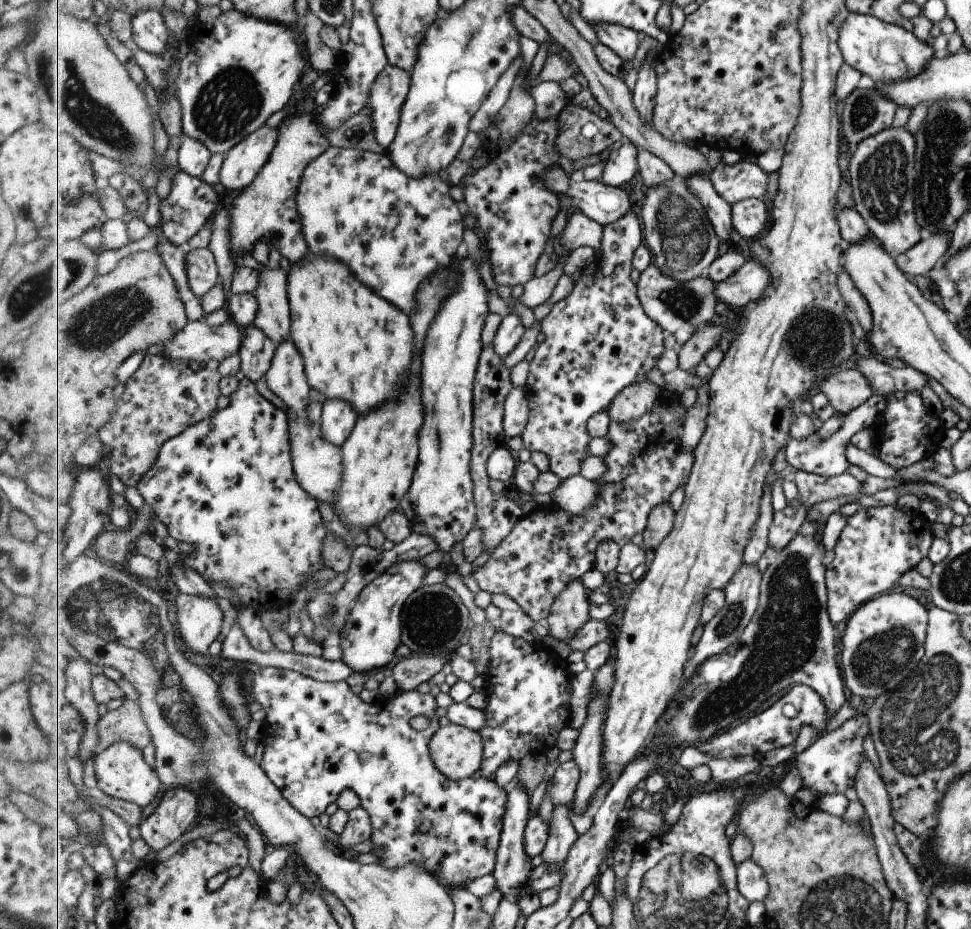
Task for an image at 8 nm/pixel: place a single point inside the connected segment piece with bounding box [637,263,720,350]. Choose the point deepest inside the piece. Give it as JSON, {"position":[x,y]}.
{"position":[681,308]}

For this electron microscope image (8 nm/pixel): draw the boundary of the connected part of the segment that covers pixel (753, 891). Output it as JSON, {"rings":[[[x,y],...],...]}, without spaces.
{"rings":[[[752,858],[738,865],[738,888],[751,903],[761,902],[769,894],[765,869]]]}

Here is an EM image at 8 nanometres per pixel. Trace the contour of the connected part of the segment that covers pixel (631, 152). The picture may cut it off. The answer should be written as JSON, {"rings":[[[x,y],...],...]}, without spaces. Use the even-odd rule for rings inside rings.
{"rings":[[[631,140],[614,147],[605,161],[602,183],[607,186],[629,184],[637,176],[637,171],[640,172],[638,151],[639,148]]]}

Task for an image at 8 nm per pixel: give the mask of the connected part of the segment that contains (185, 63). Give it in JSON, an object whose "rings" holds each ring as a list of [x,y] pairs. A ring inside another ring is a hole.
{"rings":[[[235,8],[225,11],[211,24],[197,21],[190,26],[185,38],[189,51],[180,61],[181,70],[175,80],[184,134],[203,142],[213,155],[223,154],[259,130],[275,112],[283,110],[293,98],[307,66],[303,46],[293,28],[243,14]]]}

